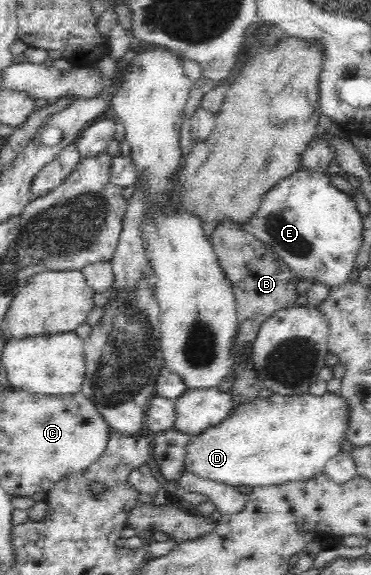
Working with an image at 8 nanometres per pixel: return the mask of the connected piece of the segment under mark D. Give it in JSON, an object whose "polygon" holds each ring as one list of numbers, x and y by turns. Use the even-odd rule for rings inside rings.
{"polygon":[[327,392,323,396,313,394,260,398,238,405,231,415,217,426,191,436,184,470,195,475,225,483,234,487,268,487,287,481,309,480,324,472,326,463,339,454,347,442,347,428,351,418,351,405,343,397]]}

